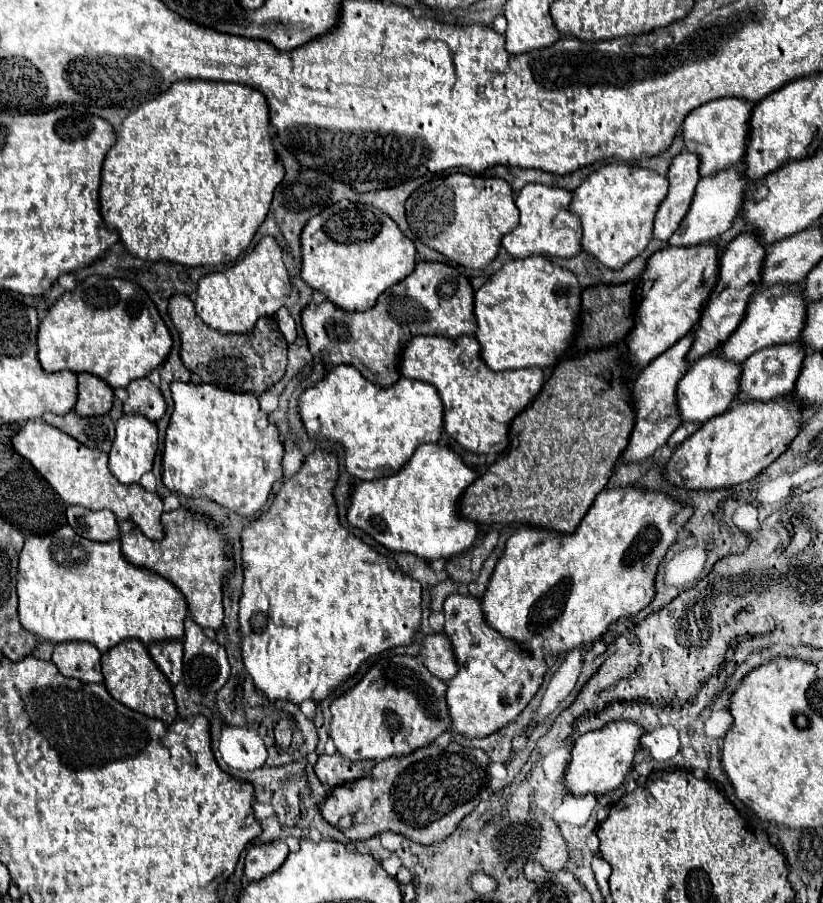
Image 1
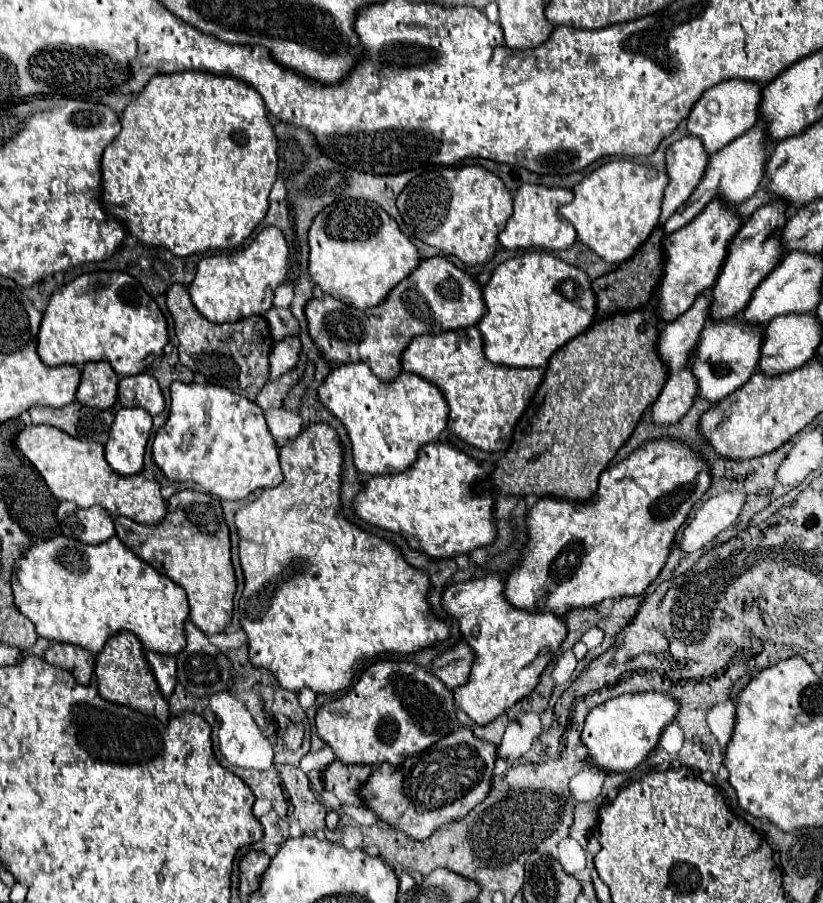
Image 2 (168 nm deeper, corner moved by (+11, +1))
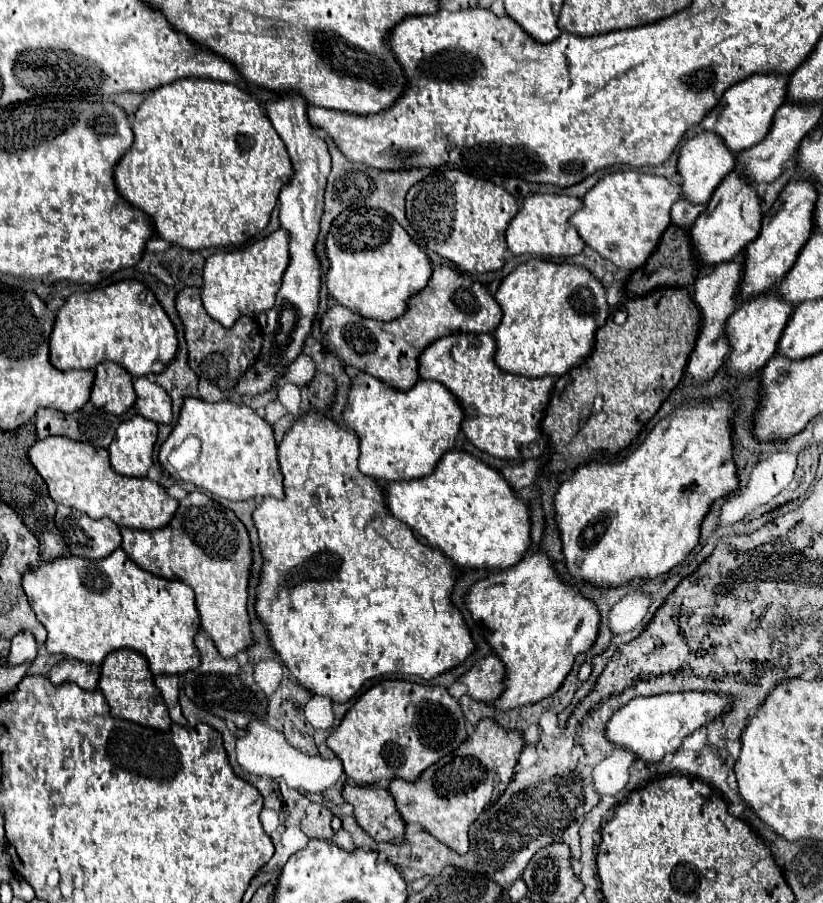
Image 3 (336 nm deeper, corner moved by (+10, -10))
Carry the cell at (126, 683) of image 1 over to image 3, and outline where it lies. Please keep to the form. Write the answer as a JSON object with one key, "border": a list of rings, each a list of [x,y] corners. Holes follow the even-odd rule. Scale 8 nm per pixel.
{"border":[[[114,650],[106,656],[106,660],[102,662],[102,674],[100,674],[100,690],[110,706],[110,712],[114,718],[124,718],[142,726],[150,726],[156,730],[164,730],[168,732],[172,726],[172,720],[168,716],[166,704],[158,692],[158,688],[154,688],[154,674],[148,668],[148,660],[134,652],[134,650]]]}

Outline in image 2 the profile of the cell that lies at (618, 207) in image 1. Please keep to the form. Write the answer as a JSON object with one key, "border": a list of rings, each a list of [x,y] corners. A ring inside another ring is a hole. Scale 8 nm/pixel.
{"border":[[[607,161],[599,169],[595,169],[591,175],[587,175],[581,183],[573,187],[575,199],[569,205],[563,205],[559,213],[573,223],[577,231],[577,239],[585,243],[589,249],[593,249],[599,257],[603,257],[607,263],[623,263],[637,249],[645,243],[649,233],[659,225],[659,215],[661,215],[661,201],[663,201],[663,191],[669,183],[669,177],[665,171],[657,171],[647,165],[639,165],[633,161]]]}

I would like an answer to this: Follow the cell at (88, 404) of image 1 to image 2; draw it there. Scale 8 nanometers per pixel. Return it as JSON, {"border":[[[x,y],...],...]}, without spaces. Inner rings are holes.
{"border":[[[107,361],[87,363],[83,367],[81,385],[77,389],[77,401],[87,407],[111,409],[117,401],[119,377]]]}

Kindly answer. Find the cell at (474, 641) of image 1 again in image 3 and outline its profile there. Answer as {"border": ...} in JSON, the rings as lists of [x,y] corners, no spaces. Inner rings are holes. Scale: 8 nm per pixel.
{"border":[[[540,552],[524,554],[518,564],[478,580],[466,592],[464,604],[472,620],[488,631],[488,644],[506,668],[504,690],[490,702],[502,712],[554,694],[570,672],[574,656],[586,652],[598,634],[600,614],[594,604],[558,580],[552,562]]]}

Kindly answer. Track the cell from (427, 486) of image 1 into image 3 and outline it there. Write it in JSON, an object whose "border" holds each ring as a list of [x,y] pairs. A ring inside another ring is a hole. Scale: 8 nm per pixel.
{"border":[[[448,450],[426,478],[390,482],[386,504],[390,514],[404,522],[422,544],[438,548],[462,570],[514,566],[530,544],[526,502],[514,496],[500,472],[462,450]]]}

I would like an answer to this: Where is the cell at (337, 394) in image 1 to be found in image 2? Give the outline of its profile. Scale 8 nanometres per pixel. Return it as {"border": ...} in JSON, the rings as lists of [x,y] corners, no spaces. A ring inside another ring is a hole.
{"border":[[[365,363],[335,367],[331,375],[325,379],[325,383],[319,387],[319,399],[347,427],[347,433],[353,443],[355,467],[359,473],[365,473],[365,475],[391,475],[411,467],[423,445],[439,441],[439,435],[447,427],[447,417],[449,417],[449,407],[445,397],[441,389],[431,381],[419,375],[401,373],[395,381],[383,383],[375,377],[375,373]]]}

